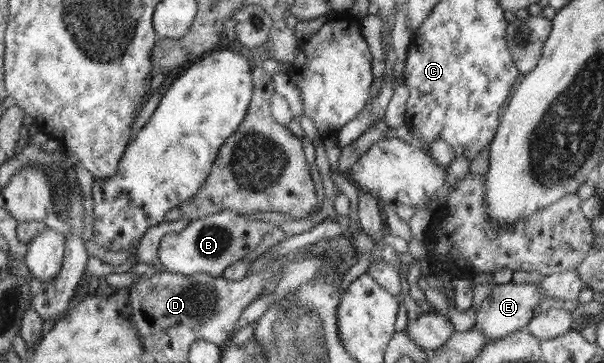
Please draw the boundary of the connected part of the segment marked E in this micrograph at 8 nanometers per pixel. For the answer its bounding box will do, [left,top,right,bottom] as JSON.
[475,282,546,341]

